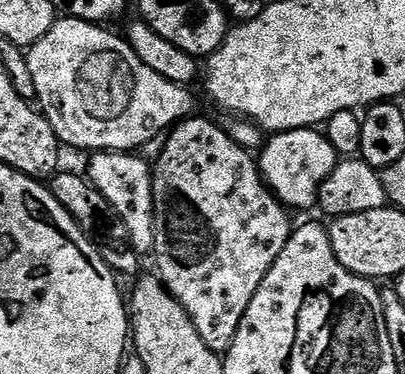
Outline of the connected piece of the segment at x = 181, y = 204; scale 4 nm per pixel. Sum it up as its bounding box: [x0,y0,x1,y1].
[152,118,294,354]

